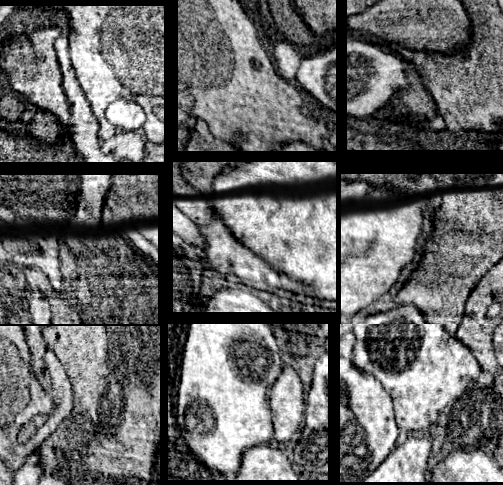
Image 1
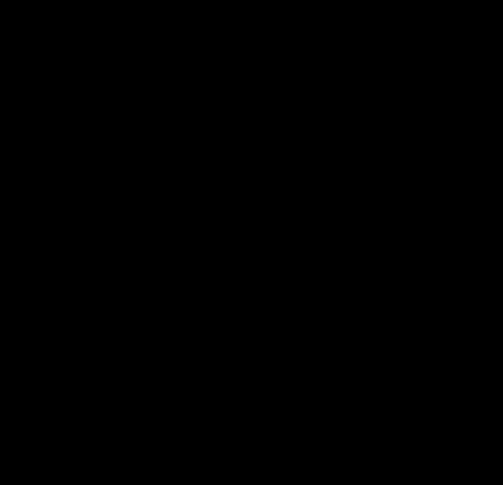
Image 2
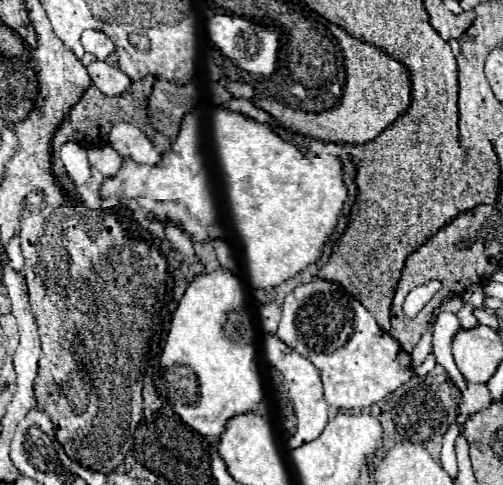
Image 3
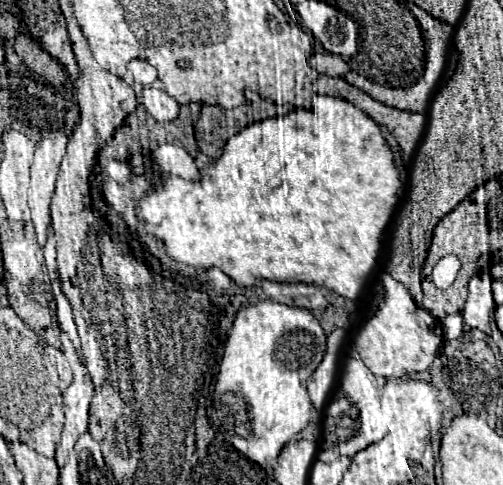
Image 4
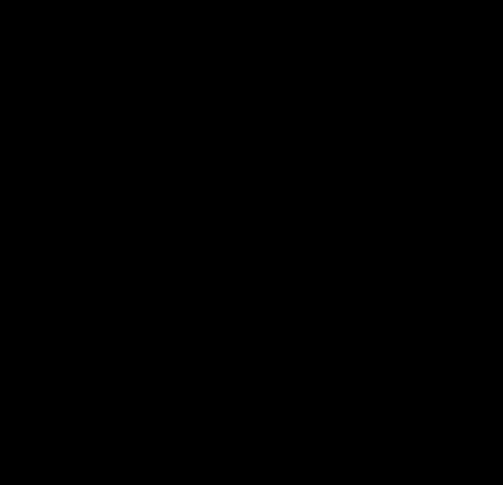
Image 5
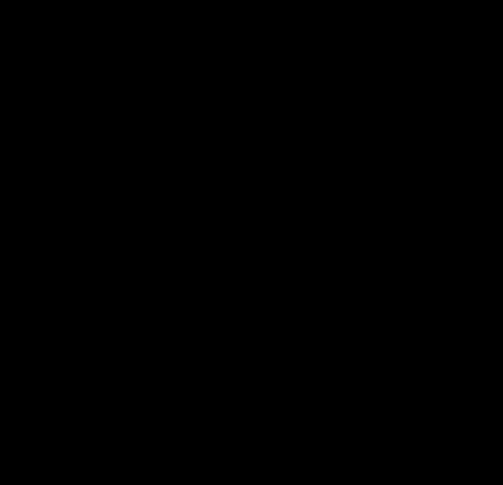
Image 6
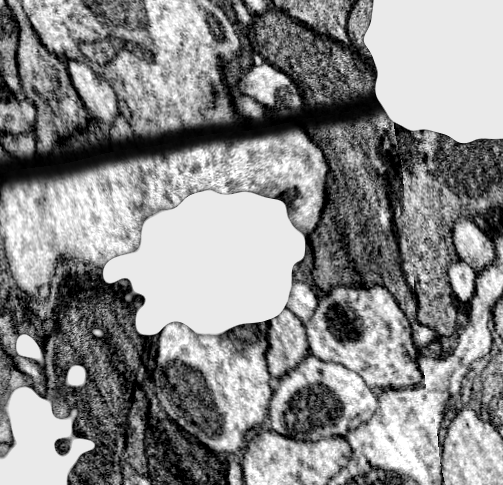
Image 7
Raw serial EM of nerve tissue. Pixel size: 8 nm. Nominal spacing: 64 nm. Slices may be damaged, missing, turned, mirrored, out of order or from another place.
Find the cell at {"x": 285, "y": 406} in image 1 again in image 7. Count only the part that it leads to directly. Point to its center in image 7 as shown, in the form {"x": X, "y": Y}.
{"x": 287, "y": 332}

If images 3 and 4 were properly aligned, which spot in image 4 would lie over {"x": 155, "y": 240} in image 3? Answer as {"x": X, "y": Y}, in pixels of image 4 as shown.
{"x": 192, "y": 270}

